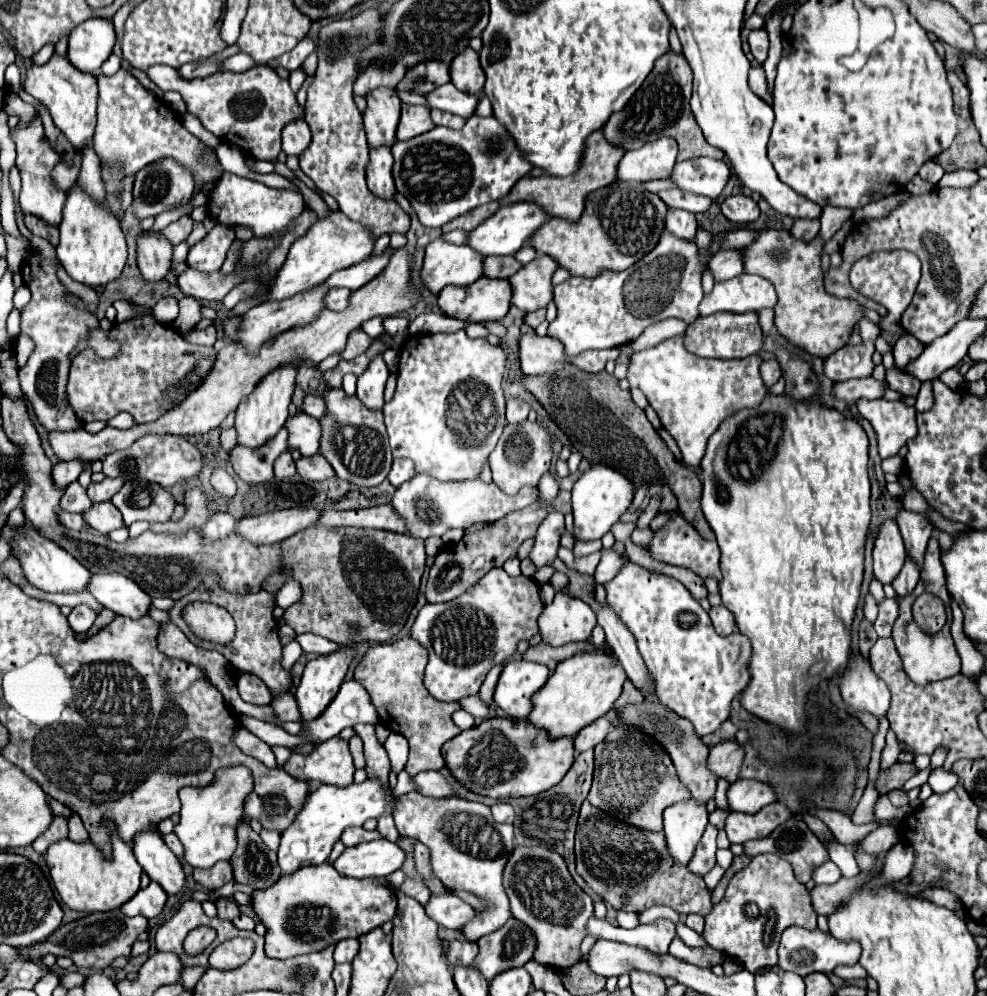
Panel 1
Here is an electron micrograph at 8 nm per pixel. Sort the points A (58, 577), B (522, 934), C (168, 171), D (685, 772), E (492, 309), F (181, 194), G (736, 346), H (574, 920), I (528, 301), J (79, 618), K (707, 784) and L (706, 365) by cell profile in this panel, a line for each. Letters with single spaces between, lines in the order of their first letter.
A
B
C F
D K
E
G
H
I
J
L

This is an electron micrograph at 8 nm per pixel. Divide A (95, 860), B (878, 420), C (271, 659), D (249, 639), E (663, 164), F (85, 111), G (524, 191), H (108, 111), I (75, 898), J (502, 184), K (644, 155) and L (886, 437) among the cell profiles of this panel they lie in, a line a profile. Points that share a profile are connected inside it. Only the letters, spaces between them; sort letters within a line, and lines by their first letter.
A I
B L
C D
E K
F
G
H
J

